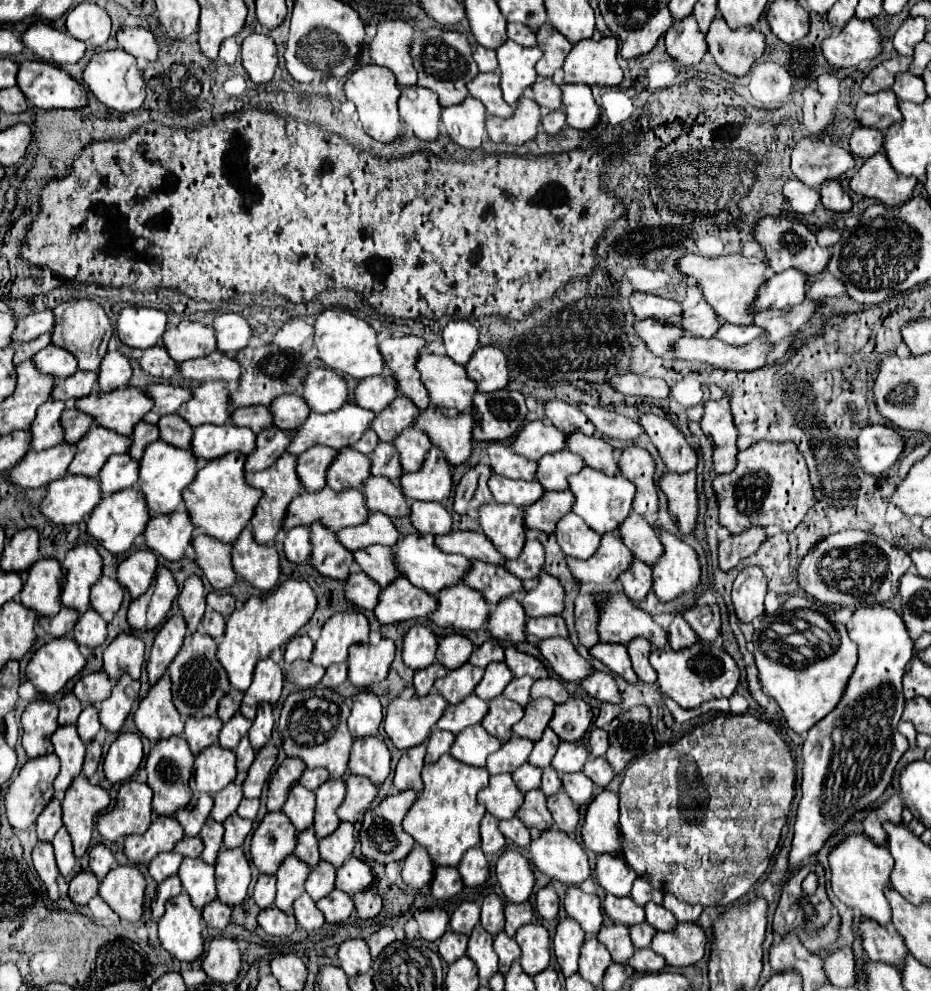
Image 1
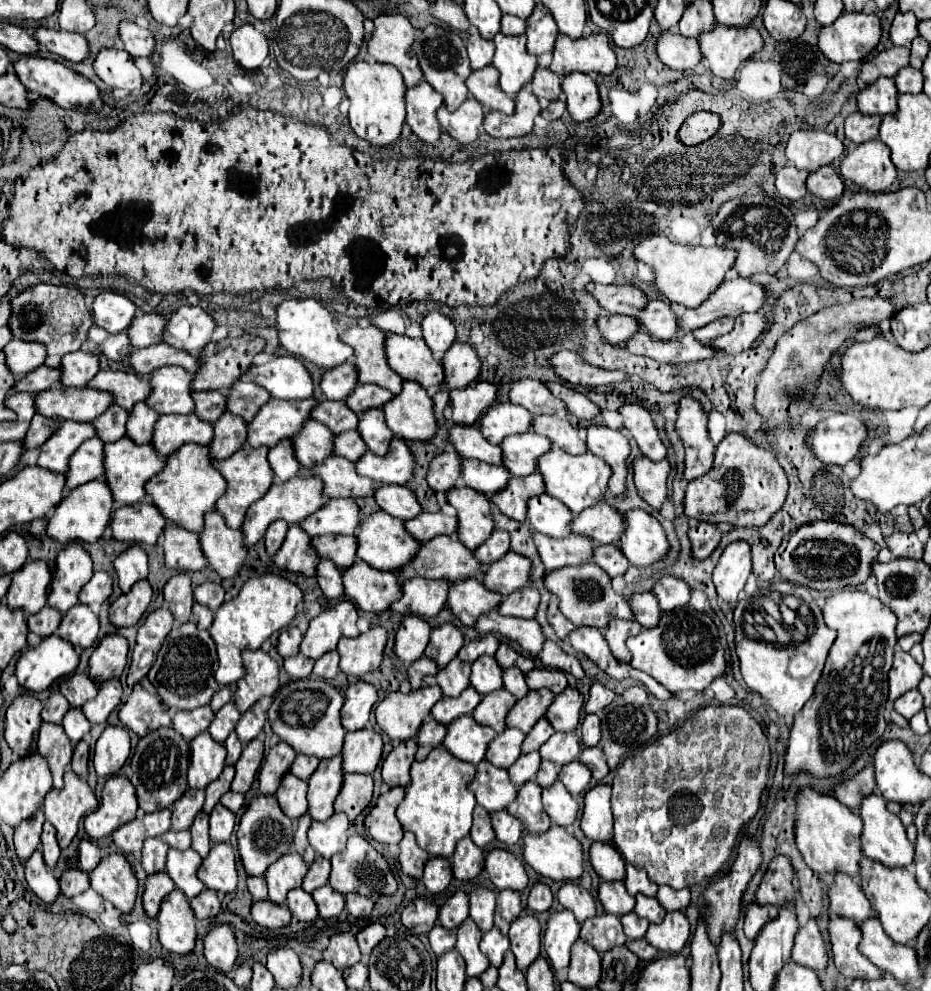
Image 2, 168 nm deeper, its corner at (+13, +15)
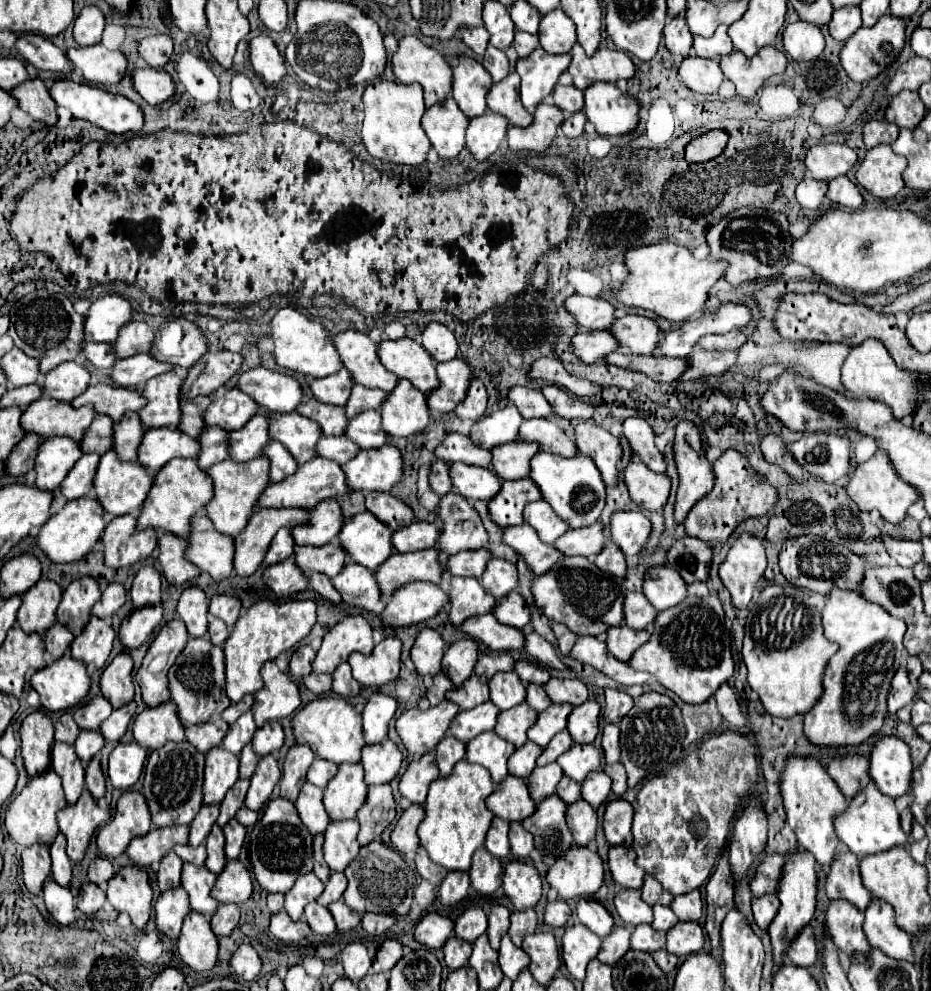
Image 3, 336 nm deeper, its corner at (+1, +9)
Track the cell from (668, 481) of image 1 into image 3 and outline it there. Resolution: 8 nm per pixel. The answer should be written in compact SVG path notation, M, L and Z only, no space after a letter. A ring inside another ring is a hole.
M629 462L623 470L623 482L629 490L631 500L643 510L663 510L671 482L667 474L655 474L643 466L643 462Z

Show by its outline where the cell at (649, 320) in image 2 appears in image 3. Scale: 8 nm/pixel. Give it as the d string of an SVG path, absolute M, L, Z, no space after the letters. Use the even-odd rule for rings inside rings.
M617 316L609 332L619 342L619 350L639 356L649 356L661 336L655 320L643 316Z

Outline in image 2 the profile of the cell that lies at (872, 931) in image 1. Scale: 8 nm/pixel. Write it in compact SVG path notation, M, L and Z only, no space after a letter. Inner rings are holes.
M835 874L835 884L829 888L829 900L833 914L851 918L857 926L863 924L863 920L877 918L861 886L847 874Z

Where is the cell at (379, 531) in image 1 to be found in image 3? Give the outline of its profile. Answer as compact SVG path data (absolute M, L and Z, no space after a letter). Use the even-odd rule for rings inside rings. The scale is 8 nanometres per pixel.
M327 498L319 502L319 506L313 506L307 510L309 520L307 524L299 524L291 528L291 536L295 544L299 546L323 546L329 542L335 542L341 526L343 526L343 516L341 508L335 498Z

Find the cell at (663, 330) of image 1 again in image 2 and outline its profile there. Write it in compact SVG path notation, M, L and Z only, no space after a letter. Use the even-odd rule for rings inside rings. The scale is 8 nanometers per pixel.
M615 314L599 316L597 326L603 338L611 344L625 344L639 330L639 324L635 324L635 316L629 318L629 316L615 316Z

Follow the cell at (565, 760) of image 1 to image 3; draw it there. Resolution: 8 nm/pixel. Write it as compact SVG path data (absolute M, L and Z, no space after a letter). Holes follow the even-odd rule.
M573 744L573 748L563 754L557 764L563 768L565 776L581 784L587 774L601 770L601 754L593 744Z

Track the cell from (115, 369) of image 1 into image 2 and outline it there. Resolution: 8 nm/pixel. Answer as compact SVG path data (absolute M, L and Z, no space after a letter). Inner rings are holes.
M87 350L67 354L63 358L61 370L63 370L63 376L61 376L63 386L83 388L99 372L99 356L87 352Z

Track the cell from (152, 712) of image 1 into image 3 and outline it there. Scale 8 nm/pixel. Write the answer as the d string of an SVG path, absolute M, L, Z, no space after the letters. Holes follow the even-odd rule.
M165 702L157 708L145 708L133 724L133 734L139 746L147 750L159 750L165 742L185 740L183 726L179 722L173 702Z

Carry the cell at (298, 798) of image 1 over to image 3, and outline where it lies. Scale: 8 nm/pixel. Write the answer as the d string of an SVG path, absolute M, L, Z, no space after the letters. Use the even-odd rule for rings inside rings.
M305 784L297 802L295 802L301 822L309 828L311 834L323 834L327 824L329 824L329 816L323 808L323 790L313 786L313 784Z

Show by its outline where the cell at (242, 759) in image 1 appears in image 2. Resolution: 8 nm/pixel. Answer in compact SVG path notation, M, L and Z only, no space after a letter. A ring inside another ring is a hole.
M231 732L229 738L225 740L225 748L227 748L227 764L235 764L241 756L241 750L243 750L243 744L239 742L235 732Z

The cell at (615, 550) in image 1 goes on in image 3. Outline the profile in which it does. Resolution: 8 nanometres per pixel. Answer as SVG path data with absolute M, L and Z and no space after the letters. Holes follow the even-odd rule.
M529 524L503 528L503 544L513 548L523 560L527 560L527 566L537 576L551 570L557 560L563 558L559 550L549 544L543 544Z

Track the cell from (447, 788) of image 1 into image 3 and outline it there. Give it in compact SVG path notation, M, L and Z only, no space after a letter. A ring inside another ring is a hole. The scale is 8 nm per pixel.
M467 760L455 764L451 776L437 778L429 786L425 802L425 820L419 826L421 846L429 852L429 858L445 870L469 872L471 856L483 846L485 834L491 826L493 812L485 806L485 798L495 790L491 776L483 766L475 766Z

